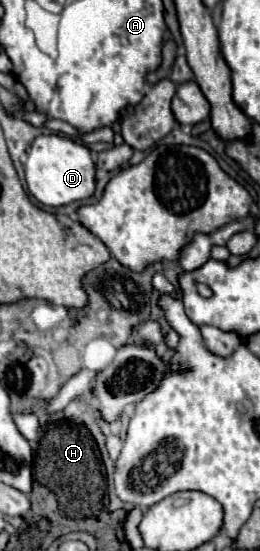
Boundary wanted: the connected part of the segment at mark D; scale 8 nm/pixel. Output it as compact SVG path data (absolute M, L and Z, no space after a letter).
M57 133L41 135L29 147L25 181L29 193L47 207L63 207L73 201L89 199L95 193L95 163L91 159L91 151Z

